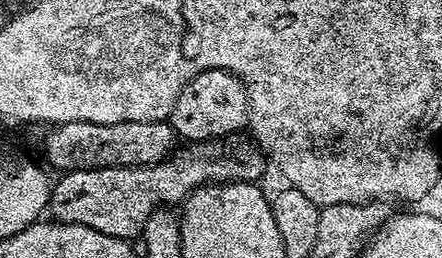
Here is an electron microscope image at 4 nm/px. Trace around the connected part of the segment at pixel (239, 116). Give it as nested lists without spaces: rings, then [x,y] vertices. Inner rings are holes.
[[[210,69],[198,73],[177,95],[169,118],[175,132],[184,142],[213,141],[238,134],[247,125],[247,92],[231,73]]]

